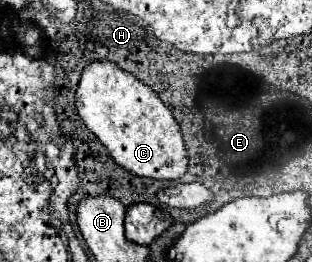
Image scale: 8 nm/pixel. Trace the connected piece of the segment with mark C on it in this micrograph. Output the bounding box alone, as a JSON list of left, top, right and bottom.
[75,61,187,181]

